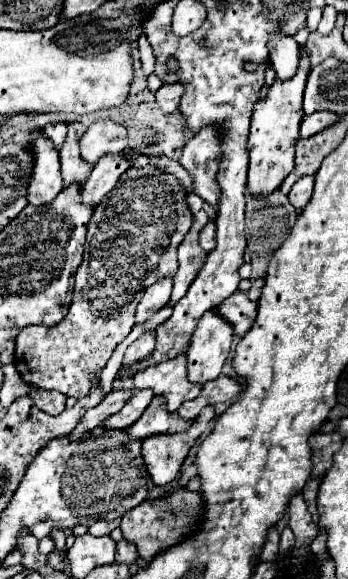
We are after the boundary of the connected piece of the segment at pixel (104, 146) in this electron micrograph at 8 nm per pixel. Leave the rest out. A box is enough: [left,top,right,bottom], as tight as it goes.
[79,121,127,165]

